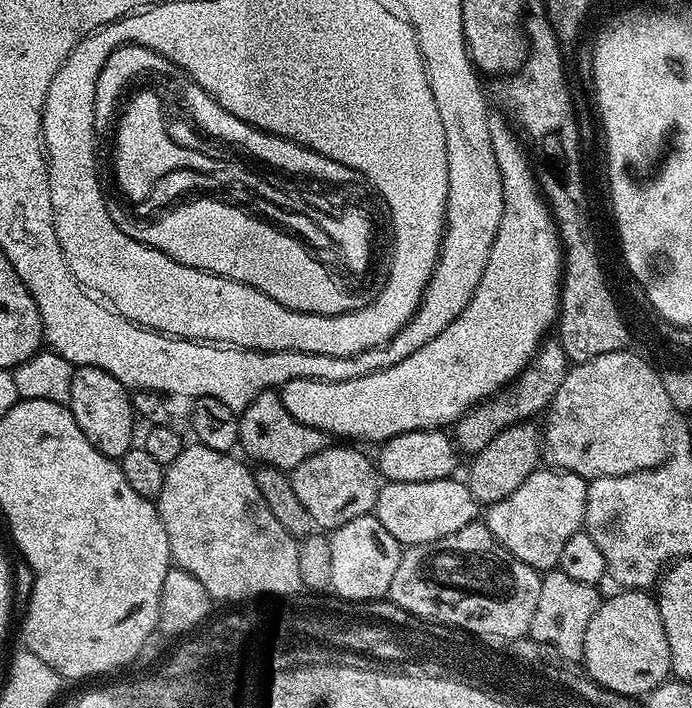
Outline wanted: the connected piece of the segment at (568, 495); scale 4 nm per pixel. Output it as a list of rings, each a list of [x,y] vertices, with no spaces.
[[[541,467],[532,472],[514,494],[502,498],[502,502],[491,505],[487,509],[486,523],[488,529],[494,534],[494,538],[502,547],[513,552],[519,560],[527,560],[533,565],[548,564],[559,561],[562,554],[562,546],[570,542],[575,532],[581,531],[584,526],[584,511],[586,510],[586,494],[588,493],[589,481],[583,480],[573,472],[562,472],[559,468]]]

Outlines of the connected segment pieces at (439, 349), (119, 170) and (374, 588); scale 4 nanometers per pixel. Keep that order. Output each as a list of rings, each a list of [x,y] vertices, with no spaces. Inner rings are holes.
[[[559,249],[533,252],[526,250],[526,252],[518,253],[517,256],[512,252],[506,252],[500,255],[499,253],[493,252],[488,256],[486,270],[482,270],[482,278],[474,290],[472,301],[464,307],[462,314],[458,314],[458,318],[454,318],[454,322],[450,322],[450,326],[446,326],[446,330],[442,330],[442,334],[438,334],[438,338],[426,342],[426,346],[422,346],[422,350],[410,354],[410,358],[406,358],[402,362],[398,362],[386,370],[375,372],[374,374],[366,374],[362,378],[350,378],[346,382],[307,380],[306,378],[291,380],[290,382],[280,385],[278,389],[280,400],[286,406],[286,410],[290,410],[290,414],[294,418],[298,418],[298,422],[302,422],[306,426],[314,426],[318,430],[328,433],[329,437],[332,438],[336,438],[336,436],[345,436],[345,438],[348,439],[345,441],[348,442],[360,442],[356,440],[376,440],[375,442],[383,442],[390,438],[394,438],[398,434],[406,434],[414,430],[426,430],[427,428],[440,430],[445,426],[455,425],[456,421],[460,419],[460,415],[463,414],[465,410],[474,407],[479,400],[484,400],[486,397],[492,396],[495,392],[500,391],[500,389],[511,382],[511,380],[531,362],[533,356],[536,355],[536,349],[540,347],[542,341],[545,339],[546,333],[544,333],[544,331],[546,331],[551,324],[553,327],[554,321],[560,314],[562,263],[563,253]]]
[[[140,96],[140,100],[128,108],[124,128],[114,128],[114,135],[120,140],[120,161],[114,165],[114,171],[121,193],[132,192],[132,196],[144,196],[144,192],[148,192],[148,184],[152,184],[160,172],[169,177],[182,170],[194,170],[204,176],[220,172],[220,160],[208,160],[179,140],[168,140],[168,136],[164,136],[164,128],[160,128],[160,108],[156,108],[156,100],[152,100],[152,96]]]
[[[375,514],[359,516],[343,524],[341,528],[331,529],[328,536],[331,557],[331,591],[344,600],[372,601],[387,597],[390,582],[394,582],[394,570],[398,570],[398,562],[402,555],[402,545],[396,541],[394,534],[378,522]]]

